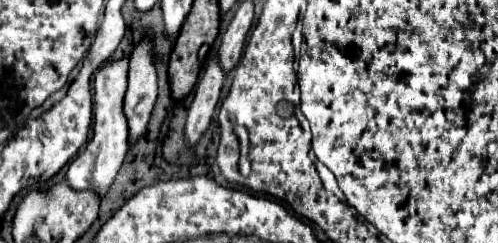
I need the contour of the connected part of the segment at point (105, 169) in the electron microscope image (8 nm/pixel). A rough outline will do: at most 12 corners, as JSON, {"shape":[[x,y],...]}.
{"shape":[[128,55],[94,77],[94,135],[66,173],[108,191],[128,149]]}

